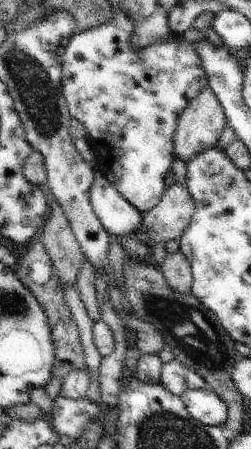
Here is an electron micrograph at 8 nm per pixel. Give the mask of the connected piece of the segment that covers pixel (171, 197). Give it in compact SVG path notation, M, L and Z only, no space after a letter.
M175 183L165 190L153 210L143 214L141 230L157 243L179 239L192 219L194 208L187 186Z

